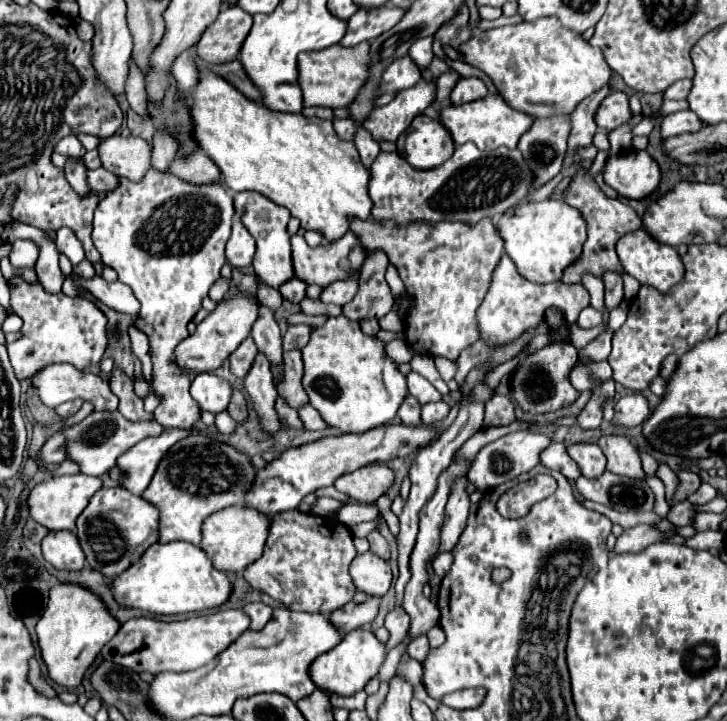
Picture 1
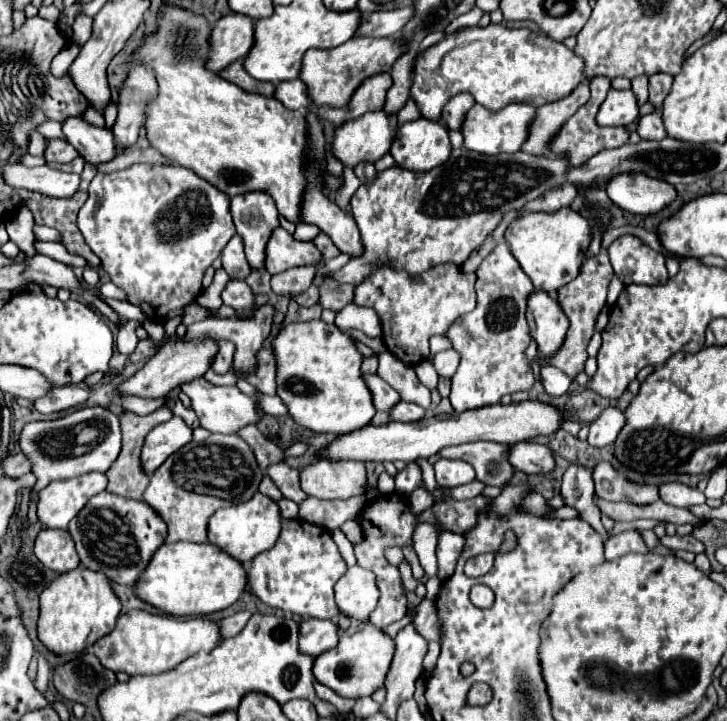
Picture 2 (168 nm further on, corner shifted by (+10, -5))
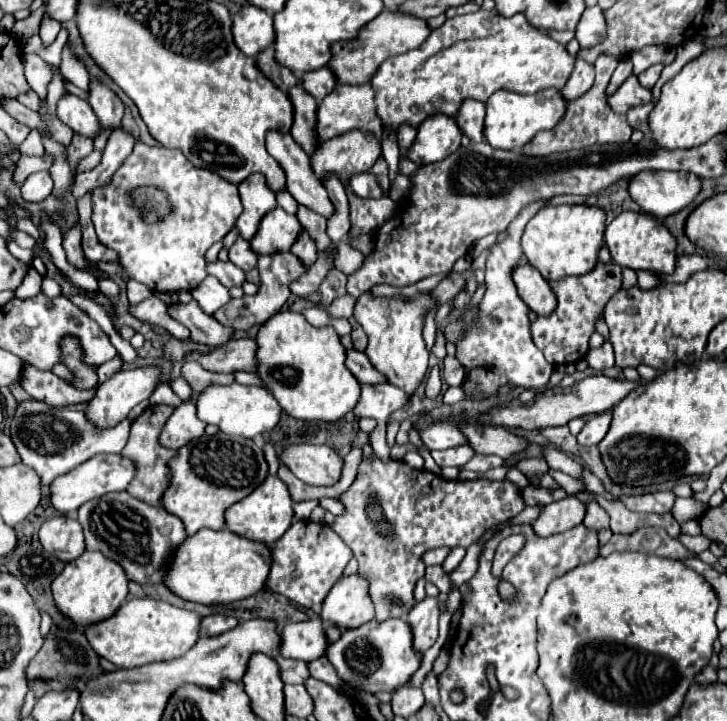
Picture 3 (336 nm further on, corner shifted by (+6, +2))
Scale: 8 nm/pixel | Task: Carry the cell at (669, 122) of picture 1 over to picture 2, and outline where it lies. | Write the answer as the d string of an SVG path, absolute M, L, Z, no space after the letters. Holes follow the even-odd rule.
M660 110L642 116L638 120L636 132L640 134L642 140L662 140L662 138L666 138L666 130L664 130L664 124L662 124Z

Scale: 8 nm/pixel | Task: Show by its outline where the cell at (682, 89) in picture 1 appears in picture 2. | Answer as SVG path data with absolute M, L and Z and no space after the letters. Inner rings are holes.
M658 72L656 76L650 76L650 102L660 108L666 94L670 92L670 86L672 86L672 76L670 74L664 74L664 72Z

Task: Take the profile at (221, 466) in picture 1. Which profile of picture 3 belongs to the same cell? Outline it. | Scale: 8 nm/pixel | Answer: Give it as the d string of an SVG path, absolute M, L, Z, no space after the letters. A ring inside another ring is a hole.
M222 431L216 435L202 435L180 447L168 461L168 467L170 481L162 495L162 507L184 523L186 535L194 535L202 527L222 529L224 511L252 493L268 475L264 451L260 451L252 439L230 437Z

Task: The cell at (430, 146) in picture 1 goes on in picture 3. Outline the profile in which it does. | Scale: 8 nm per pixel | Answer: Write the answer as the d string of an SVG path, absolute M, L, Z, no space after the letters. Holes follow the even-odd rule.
M440 113L430 115L416 127L416 131L418 135L406 153L406 157L416 165L442 161L460 147L462 131L452 117Z

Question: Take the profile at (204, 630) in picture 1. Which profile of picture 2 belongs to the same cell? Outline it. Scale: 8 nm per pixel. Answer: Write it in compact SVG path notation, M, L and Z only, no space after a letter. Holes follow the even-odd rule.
M130 610L122 614L116 628L102 636L92 650L104 668L112 672L136 674L162 674L176 668L194 652L210 652L220 642L218 624L208 618L170 618L166 614L150 614L144 610Z

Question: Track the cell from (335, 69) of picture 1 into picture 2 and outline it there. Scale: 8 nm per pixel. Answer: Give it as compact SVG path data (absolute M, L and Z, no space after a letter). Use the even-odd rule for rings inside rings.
M356 36L350 38L346 44L340 44L332 50L320 50L312 48L304 56L304 66L300 72L300 78L308 86L308 96L316 106L334 106L342 108L354 90L362 84L362 80L380 74L390 72L394 62L408 50L406 44L402 44L398 38L368 38L368 36Z

